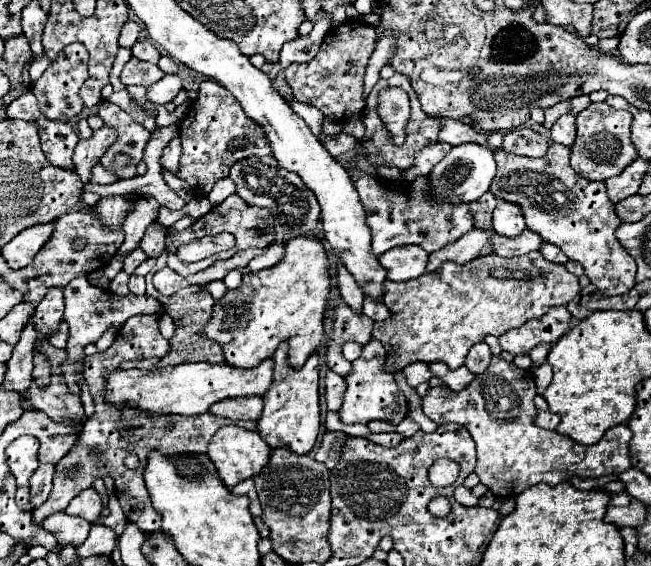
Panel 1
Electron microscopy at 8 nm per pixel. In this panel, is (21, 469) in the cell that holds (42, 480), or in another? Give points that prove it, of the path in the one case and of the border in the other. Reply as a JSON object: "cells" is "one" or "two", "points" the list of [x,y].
{"cells":"two","points":[[33,509],[30,504],[29,479],[30,476],[34,475],[34,472],[38,469],[39,463]]}

